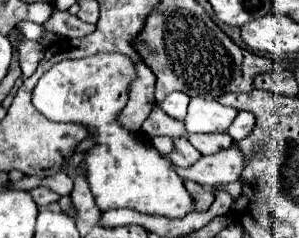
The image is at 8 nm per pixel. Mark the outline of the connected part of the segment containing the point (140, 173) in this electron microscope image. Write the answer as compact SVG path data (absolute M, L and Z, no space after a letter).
M116 52L58 62L38 80L32 104L52 122L76 122L88 128L96 144L84 152L82 166L96 206L102 212L132 208L152 216L184 218L196 210L194 198L184 188L184 180L176 174L170 158L162 156L150 140L144 138L142 142L138 132L130 132L118 122L128 100L133 69L131 59Z

